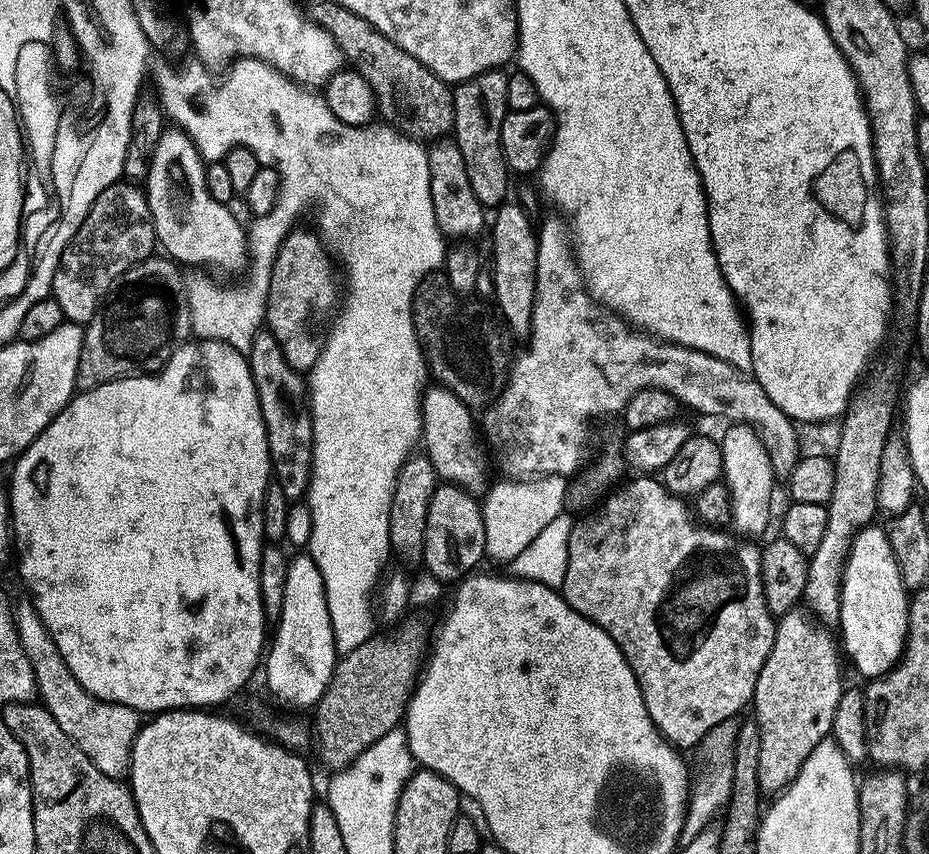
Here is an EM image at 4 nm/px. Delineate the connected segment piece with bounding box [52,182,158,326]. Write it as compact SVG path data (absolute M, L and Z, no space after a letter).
M132 182L110 186L94 202L89 217L58 262L52 299L62 306L65 321L81 326L91 324L112 288L114 292L120 279L134 266L152 259L157 248L156 227L145 189Z

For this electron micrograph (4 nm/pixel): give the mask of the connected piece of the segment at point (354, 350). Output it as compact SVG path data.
M237 60L227 69L224 81L219 84L213 73L199 62L191 62L181 72L175 72L172 68L164 68L156 76L156 88L159 103L166 113L167 119L181 132L185 132L190 139L195 140L200 155L207 163L221 163L225 157L236 148L251 148L258 158L261 167L275 168L280 176L280 193L278 202L269 216L253 219L250 224L248 237L248 251L250 253L250 273L252 281L244 284L241 288L219 288L212 280L207 280L207 275L196 274L196 277L187 281L188 301L192 311L192 330L199 339L217 340L223 344L229 344L241 350L251 349L254 338L262 331L266 324L268 315L268 291L272 285L272 271L276 265L276 259L280 253L280 247L284 240L297 227L300 216L307 214L311 208L320 211L319 233L325 238L327 245L340 254L344 262L344 268L348 271L348 301L344 304L344 313L335 317L336 325L332 333L327 333L324 340L324 349L320 352L318 362L310 373L310 411L312 413L312 480L308 483L308 494L306 503L312 511L313 534L310 543L310 554L322 570L322 582L326 582L326 602L330 606L330 618L334 622L334 638L336 639L336 651L340 656L348 656L358 646L366 646L366 642L372 639L374 629L372 623L377 623L378 616L374 611L374 597L382 584L385 575L384 563L392 552L390 542L390 506L394 498L394 490L398 482L398 474L402 466L407 462L409 456L417 451L424 434L424 413L422 411L422 393L425 391L424 376L426 380L426 365L424 363L424 352L420 349L420 340L416 337L416 327L412 321L412 303L418 286L432 272L439 272L445 267L446 237L440 233L440 227L434 214L434 198L430 198L430 162L428 161L428 148L422 146L421 141L413 140L411 136L396 131L395 128L384 122L373 122L366 128L355 128L346 126L346 122L338 122L330 110L330 106L324 100L323 95L309 90L299 84L295 84L288 77L283 76L278 70L274 70L269 64L261 60Z

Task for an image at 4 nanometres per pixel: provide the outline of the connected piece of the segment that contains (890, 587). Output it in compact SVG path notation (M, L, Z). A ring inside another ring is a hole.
M883 527L865 528L856 535L856 541L848 551L848 562L844 565L844 593L842 594L842 610L840 611L839 631L844 631L842 648L847 659L867 678L884 676L899 664L904 657L904 645L908 635L908 605L910 593L902 582L902 574L898 562L894 558L894 550L888 541L887 531Z

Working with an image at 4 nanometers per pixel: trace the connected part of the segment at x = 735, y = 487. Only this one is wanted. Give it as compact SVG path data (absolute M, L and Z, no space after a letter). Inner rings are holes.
M746 423L732 424L728 428L720 445L723 450L724 483L732 498L730 524L739 537L756 538L752 536L762 535L770 524L778 477L773 469L772 456L765 450L754 428Z

